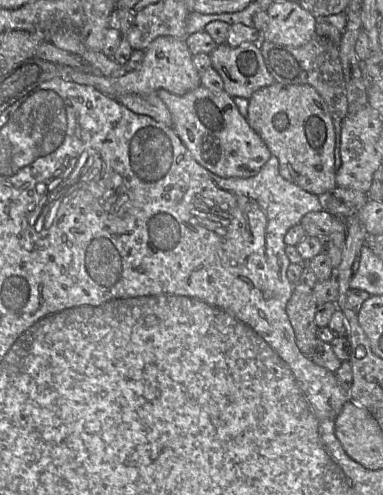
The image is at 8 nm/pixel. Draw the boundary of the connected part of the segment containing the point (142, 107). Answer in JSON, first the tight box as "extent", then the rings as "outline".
{"extent":[117,93,172,127],"outline":[[[156,93],[125,94],[117,98],[117,100],[136,114],[147,115],[160,123],[172,127],[171,113]]]}

